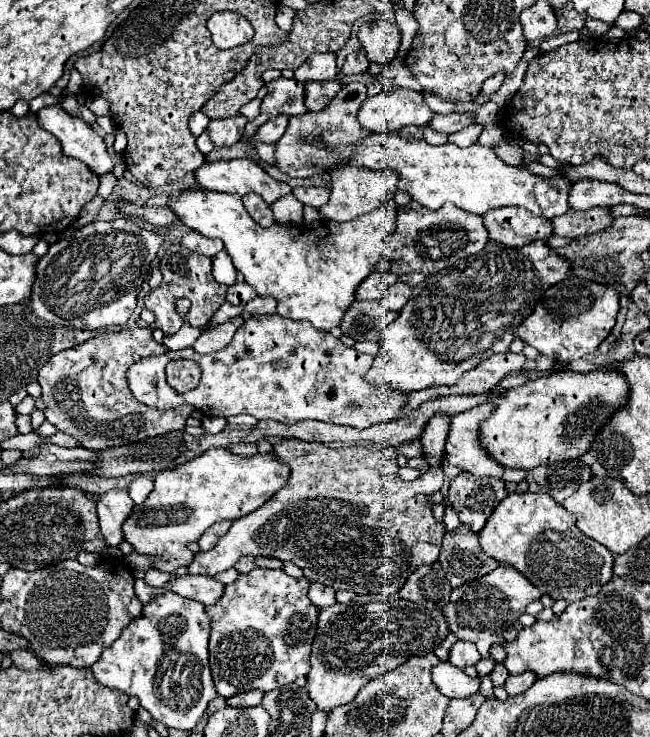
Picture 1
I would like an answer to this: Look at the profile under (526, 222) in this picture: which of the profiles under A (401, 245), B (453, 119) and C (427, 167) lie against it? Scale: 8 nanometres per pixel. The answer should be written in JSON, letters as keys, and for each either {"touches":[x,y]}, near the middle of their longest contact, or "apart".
{"A":{"touches":[485,227]},"B":"apart","C":{"touches":[519,207]}}

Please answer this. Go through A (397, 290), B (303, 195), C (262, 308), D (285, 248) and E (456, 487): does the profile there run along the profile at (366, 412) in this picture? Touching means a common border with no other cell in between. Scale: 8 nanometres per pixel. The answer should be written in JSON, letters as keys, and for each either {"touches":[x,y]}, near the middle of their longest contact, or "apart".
{"A":"apart","B":"apart","C":{"touches":[264,314]},"D":{"touches":[302,319]},"E":"apart"}

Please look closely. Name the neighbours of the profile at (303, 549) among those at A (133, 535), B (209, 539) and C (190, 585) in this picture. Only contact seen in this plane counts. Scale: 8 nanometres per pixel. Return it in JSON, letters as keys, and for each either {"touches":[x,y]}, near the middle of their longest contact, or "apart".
{"A":{"touches":[275,492]},"B":{"touches":[218,539]},"C":{"touches":[200,574]}}

